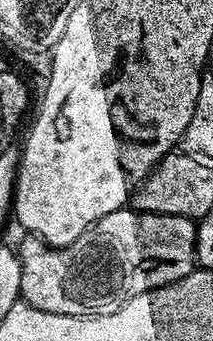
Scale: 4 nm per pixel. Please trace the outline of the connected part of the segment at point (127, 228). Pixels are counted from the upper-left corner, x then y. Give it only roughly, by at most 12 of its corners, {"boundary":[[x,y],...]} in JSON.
{"boundary":[[124,206],[52,248],[24,235],[22,303],[113,314],[196,271],[196,221]]}

